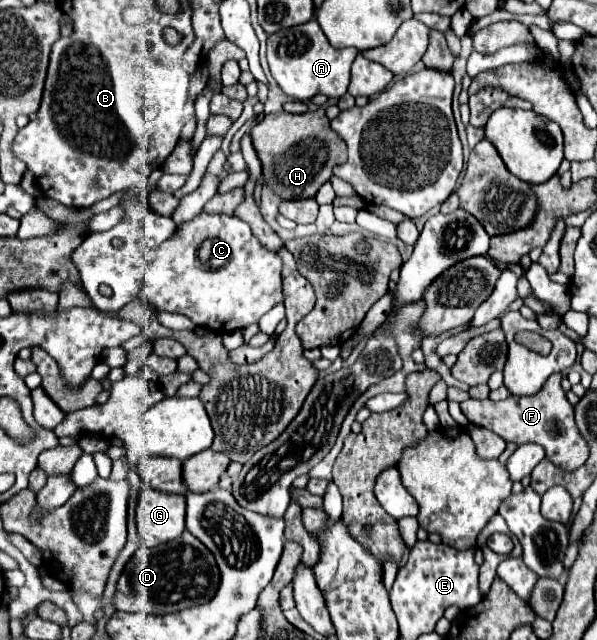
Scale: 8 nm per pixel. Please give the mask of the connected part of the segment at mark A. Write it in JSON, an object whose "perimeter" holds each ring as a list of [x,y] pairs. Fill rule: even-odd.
{"perimeter":[[[315,20],[279,30],[267,38],[267,62],[271,74],[281,90],[295,100],[311,100],[315,94],[325,94],[329,98],[341,98],[347,94],[351,64],[357,54],[357,48],[333,48]]]}

